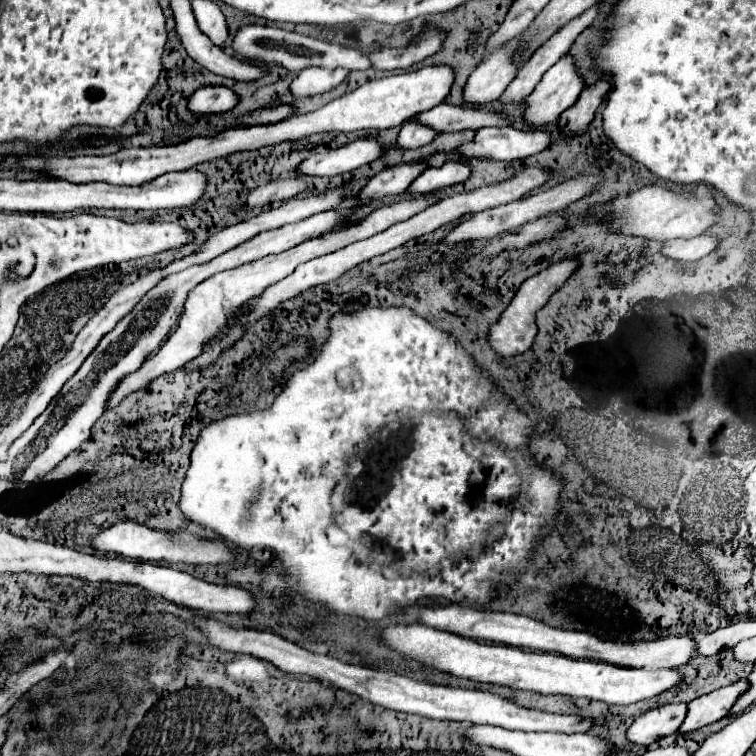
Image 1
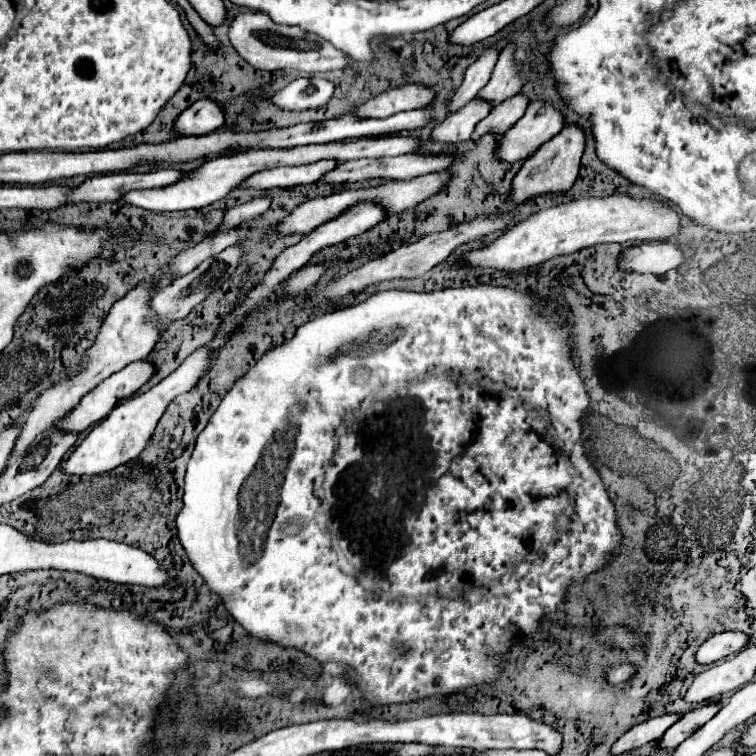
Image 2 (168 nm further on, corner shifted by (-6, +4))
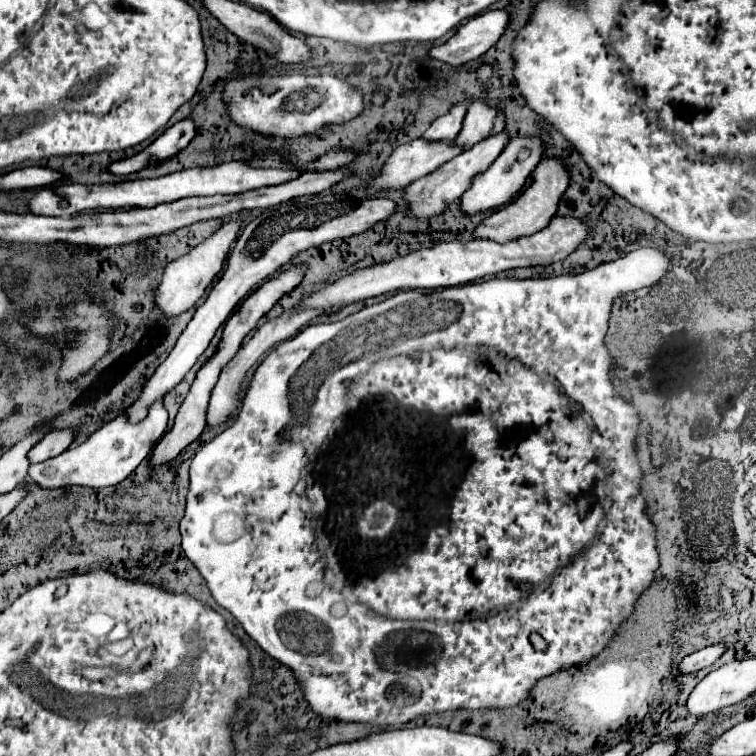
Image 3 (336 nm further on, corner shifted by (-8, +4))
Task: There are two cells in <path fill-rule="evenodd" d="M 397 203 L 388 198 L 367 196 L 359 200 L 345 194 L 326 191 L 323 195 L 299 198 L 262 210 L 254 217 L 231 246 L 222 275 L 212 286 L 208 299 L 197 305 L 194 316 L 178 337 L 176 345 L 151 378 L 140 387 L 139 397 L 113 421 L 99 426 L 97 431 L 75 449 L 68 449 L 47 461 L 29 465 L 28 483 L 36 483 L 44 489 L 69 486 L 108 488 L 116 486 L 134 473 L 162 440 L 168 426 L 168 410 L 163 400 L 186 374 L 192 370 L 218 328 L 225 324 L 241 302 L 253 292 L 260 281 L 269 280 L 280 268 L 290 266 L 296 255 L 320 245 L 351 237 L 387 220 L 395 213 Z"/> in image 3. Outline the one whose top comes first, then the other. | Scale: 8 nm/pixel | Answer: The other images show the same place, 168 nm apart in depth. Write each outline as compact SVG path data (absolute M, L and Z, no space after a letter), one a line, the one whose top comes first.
M326 191L323 195L290 200L262 210L258 217L254 217L242 227L242 233L236 238L226 258L226 269L222 270L221 277L213 284L208 299L204 300L202 305L197 305L194 316L182 331L182 335L178 337L168 358L140 387L139 397L134 400L133 405L124 410L129 423L135 424L146 418L150 406L163 401L166 395L182 383L199 357L206 352L206 347L210 345L218 328L225 324L260 281L269 280L280 268L290 266L292 259L299 253L334 239L343 239L366 232L376 223L390 218L396 209L397 203L388 198L367 196L356 200L345 194Z
M163 401L150 406L148 415L142 421L132 424L125 412L113 421L99 426L97 431L75 449L68 449L47 461L29 465L28 483L36 483L44 489L58 489L69 486L88 488L108 488L116 486L134 473L142 461L146 459L162 440L168 426L168 410Z

